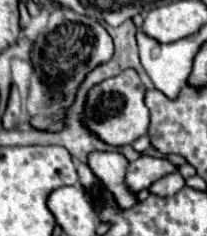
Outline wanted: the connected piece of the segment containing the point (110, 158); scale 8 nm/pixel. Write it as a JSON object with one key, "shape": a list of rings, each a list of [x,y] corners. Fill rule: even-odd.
{"shape":[[[94,150],[88,154],[88,166],[94,176],[114,194],[120,208],[132,208],[138,202],[136,194],[130,192],[124,182],[128,160],[120,152]]]}

